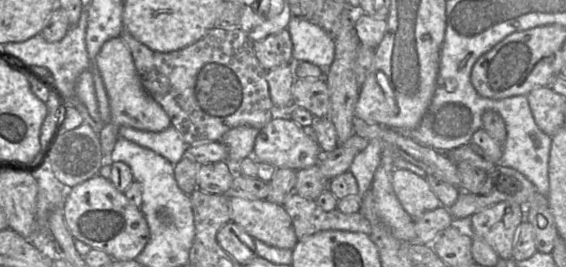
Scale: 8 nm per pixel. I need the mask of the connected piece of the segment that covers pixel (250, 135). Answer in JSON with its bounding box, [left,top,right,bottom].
[221,125,259,169]

